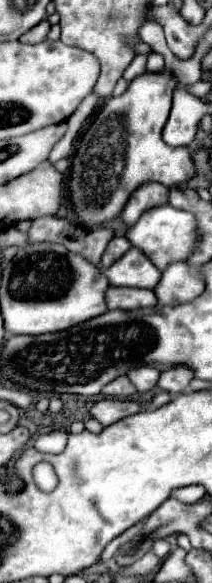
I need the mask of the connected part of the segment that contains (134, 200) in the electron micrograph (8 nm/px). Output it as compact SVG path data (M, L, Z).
M143 183L141 187L137 187L131 193L131 197L121 213L121 219L125 221L125 225L133 225L141 217L143 211L167 203L167 193L169 193L169 189L161 183Z

